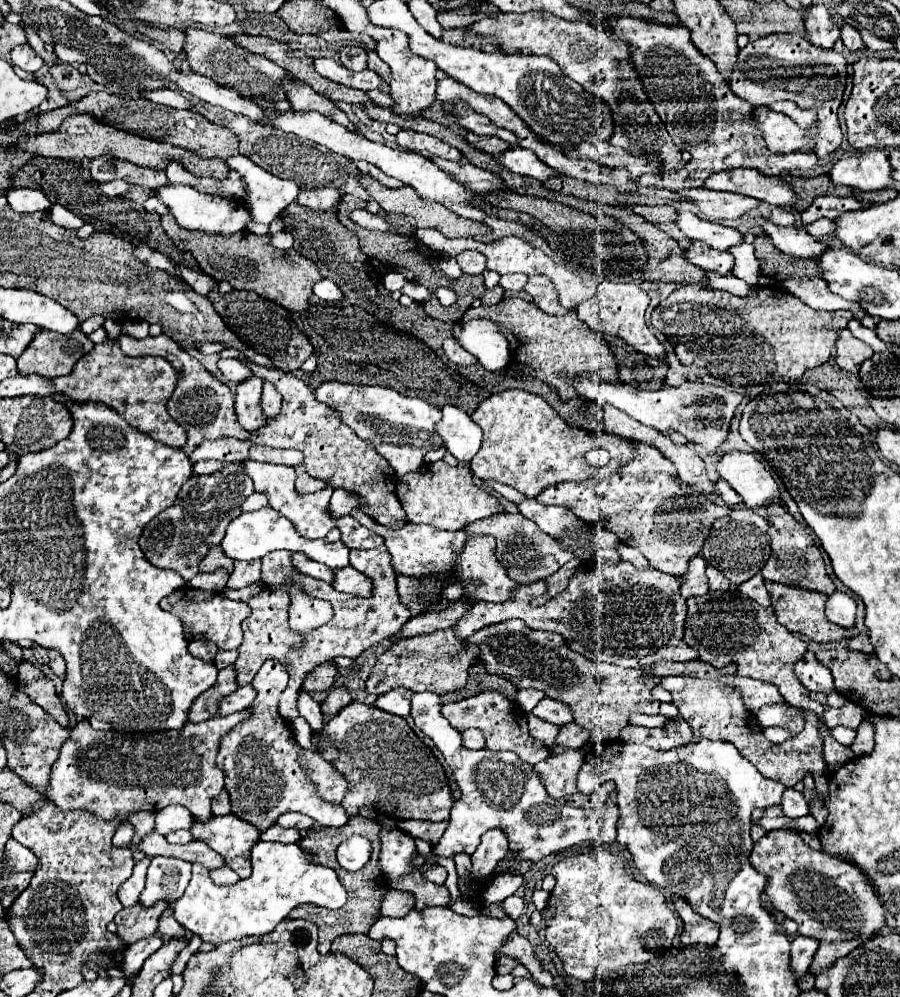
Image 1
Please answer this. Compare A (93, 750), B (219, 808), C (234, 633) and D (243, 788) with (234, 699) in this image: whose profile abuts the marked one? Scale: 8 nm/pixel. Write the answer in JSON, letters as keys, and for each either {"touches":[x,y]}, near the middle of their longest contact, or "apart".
{"A":{"touches":[233,713]},"B":"apart","C":"apart","D":{"touches":[255,694]}}

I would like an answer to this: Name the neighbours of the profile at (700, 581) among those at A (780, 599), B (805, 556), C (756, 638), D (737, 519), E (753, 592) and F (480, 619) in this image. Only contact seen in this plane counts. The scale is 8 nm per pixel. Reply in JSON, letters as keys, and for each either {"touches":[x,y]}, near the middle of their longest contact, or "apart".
{"A":"apart","B":"apart","C":{"touches":[697,595]},"D":{"touches":[704,559]},"E":"apart","F":{"touches":[680,592]}}

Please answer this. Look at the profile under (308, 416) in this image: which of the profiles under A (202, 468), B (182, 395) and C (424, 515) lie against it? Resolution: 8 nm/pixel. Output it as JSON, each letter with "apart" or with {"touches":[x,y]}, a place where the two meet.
{"A":{"touches":[209,459]},"B":{"touches":[221,438]},"C":{"touches":[403,509]}}

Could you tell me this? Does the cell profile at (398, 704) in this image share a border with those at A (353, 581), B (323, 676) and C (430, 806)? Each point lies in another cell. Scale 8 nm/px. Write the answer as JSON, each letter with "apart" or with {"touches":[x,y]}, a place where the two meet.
{"A":"apart","B":"apart","C":{"touches":[388,712]}}

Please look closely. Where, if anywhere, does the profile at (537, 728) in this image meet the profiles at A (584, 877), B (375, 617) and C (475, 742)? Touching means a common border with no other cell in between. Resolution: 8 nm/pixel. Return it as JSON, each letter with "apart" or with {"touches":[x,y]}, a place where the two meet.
{"A":"apart","B":"apart","C":"apart"}

